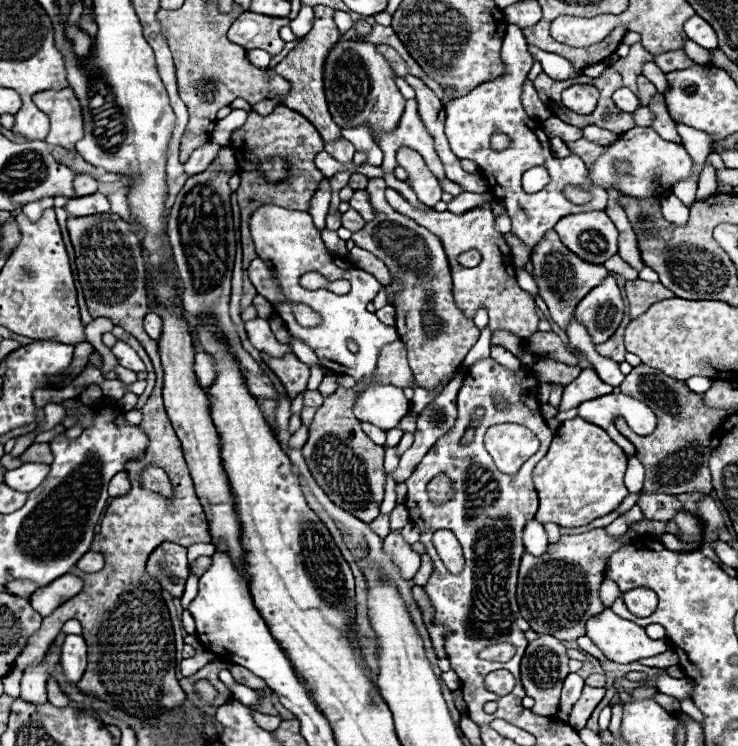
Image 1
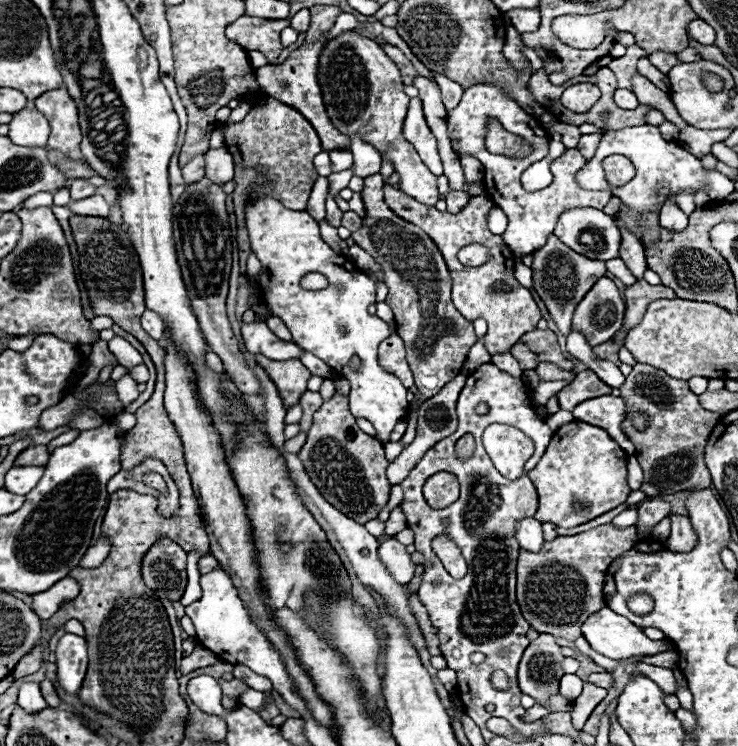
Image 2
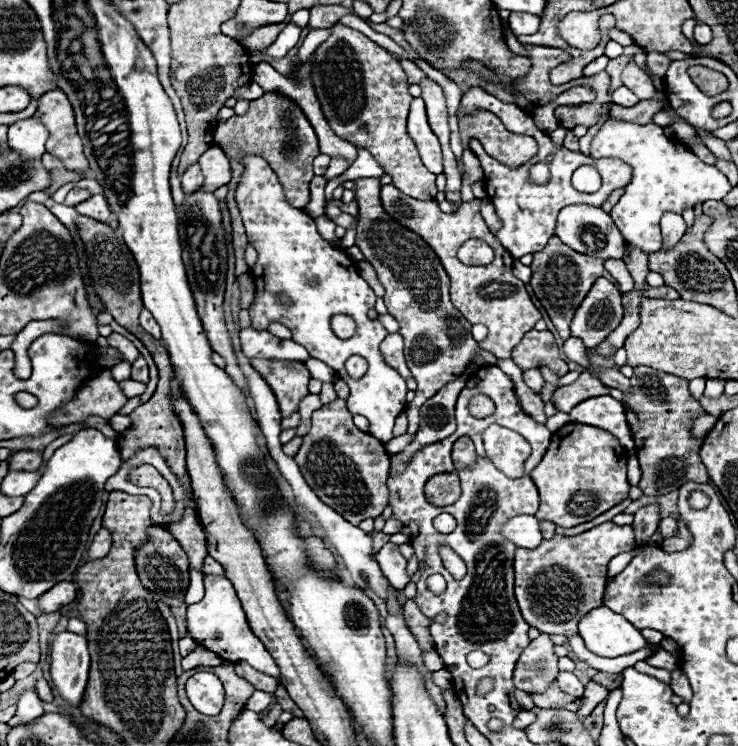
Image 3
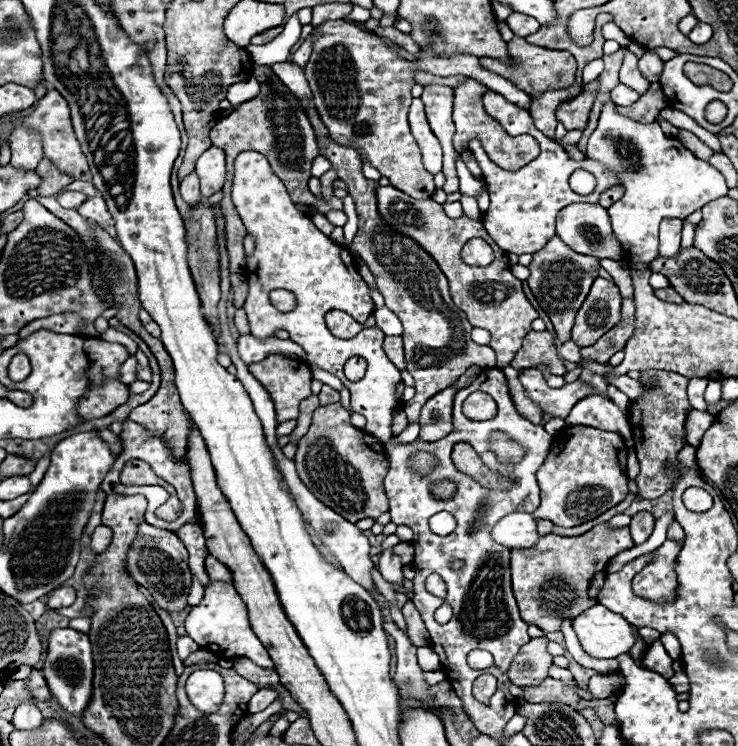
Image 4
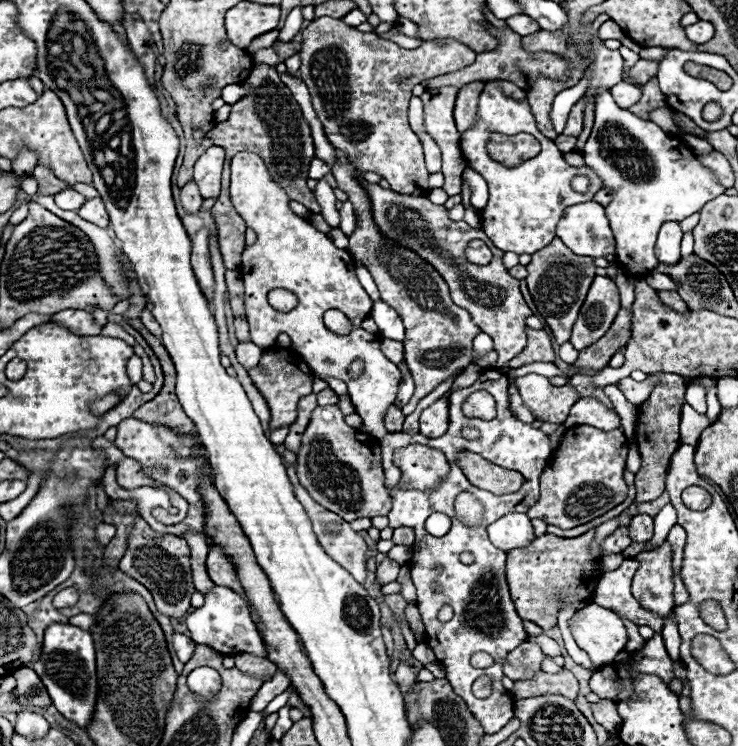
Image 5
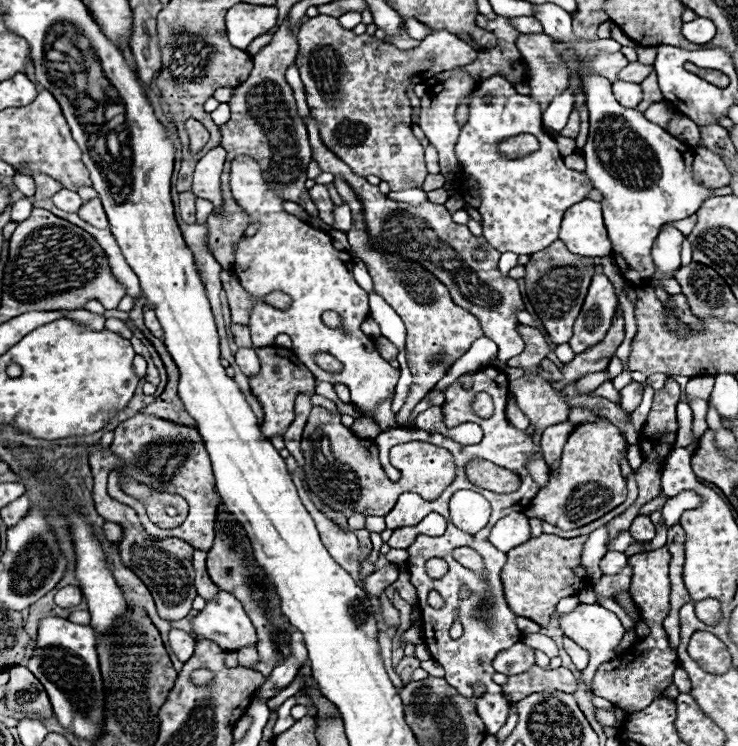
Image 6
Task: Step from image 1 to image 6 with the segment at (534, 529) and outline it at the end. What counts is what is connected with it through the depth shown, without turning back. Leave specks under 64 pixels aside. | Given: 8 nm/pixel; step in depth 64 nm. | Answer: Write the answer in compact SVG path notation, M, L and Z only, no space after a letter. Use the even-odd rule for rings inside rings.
M512 512L506 518L500 518L496 526L490 530L490 542L502 552L508 552L510 548L516 548L528 540L530 526L528 516L524 512Z

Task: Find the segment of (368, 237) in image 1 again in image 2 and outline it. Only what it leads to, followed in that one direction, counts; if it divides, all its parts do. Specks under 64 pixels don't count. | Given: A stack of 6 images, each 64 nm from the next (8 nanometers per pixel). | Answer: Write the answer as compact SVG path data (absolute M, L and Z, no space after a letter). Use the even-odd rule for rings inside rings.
M380 174L364 180L364 190L360 194L366 208L366 218L352 238L382 268L384 284L390 290L386 304L392 308L396 332L406 344L406 360L418 386L418 398L428 400L460 372L478 338L472 322L466 320L450 300L450 274L438 248L434 248L432 240L420 232L420 228L392 214L384 202L382 188L384 180Z

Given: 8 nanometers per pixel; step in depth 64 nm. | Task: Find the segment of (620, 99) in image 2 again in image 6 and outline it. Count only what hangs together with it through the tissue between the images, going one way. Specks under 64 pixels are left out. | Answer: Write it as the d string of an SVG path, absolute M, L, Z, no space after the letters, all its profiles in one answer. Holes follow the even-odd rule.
M616 80L612 84L612 92L614 92L616 100L620 100L620 104L624 104L626 108L636 108L642 100L642 88L640 88L640 84L634 84L634 82Z

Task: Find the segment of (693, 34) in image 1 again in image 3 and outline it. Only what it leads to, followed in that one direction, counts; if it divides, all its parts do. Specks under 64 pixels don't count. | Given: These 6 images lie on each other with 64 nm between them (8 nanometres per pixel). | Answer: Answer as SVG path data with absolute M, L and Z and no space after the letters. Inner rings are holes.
M696 22L696 28L694 28L694 40L698 44L708 44L708 40L712 40L712 30L708 24L702 24L702 22Z

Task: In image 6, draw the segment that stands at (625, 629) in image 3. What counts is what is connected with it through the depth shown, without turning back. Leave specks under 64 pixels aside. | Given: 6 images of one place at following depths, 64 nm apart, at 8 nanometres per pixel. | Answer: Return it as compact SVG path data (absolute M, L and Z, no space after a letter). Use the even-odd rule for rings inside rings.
M578 604L572 612L558 616L558 622L560 622L560 630L564 632L564 636L572 638L578 646L582 646L584 650L590 652L590 664L586 666L586 670L582 670L582 682L586 684L588 694L592 694L590 692L592 690L592 676L594 676L596 668L602 662L606 662L606 660L616 656L614 648L620 644L620 640L622 640L626 630L624 630L622 622L618 620L618 616L614 612L602 608L600 604Z

